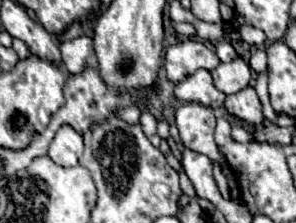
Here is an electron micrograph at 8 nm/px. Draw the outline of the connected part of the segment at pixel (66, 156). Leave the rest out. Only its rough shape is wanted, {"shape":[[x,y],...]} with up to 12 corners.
{"shape":[[63,124],[49,144],[53,162],[75,166],[83,138]]}

